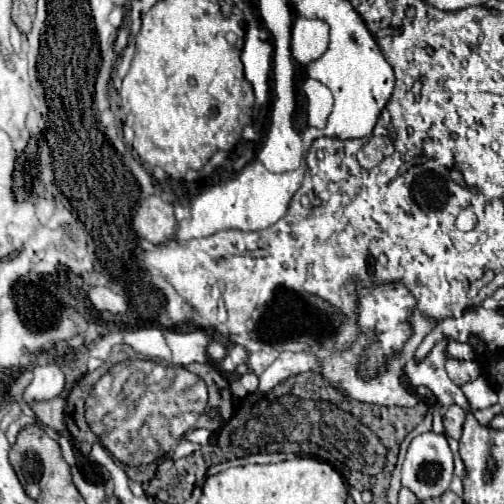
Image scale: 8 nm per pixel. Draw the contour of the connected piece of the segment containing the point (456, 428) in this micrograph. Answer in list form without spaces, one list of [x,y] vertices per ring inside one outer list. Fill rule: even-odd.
[[[450,405],[450,407],[444,411],[442,419],[444,419],[444,427],[446,427],[444,433],[446,433],[448,437],[458,439],[460,433],[462,433],[462,425],[464,425],[466,413],[464,413],[458,405]]]

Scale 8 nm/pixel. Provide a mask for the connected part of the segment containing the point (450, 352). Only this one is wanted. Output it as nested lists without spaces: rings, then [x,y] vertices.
[[[452,341],[446,349],[446,355],[448,357],[454,357],[454,359],[474,359],[474,351],[468,343],[456,343]]]

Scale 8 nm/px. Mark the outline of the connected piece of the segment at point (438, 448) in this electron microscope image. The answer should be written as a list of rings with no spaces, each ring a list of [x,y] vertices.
[[[428,431],[412,439],[406,453],[406,461],[402,465],[402,485],[414,491],[420,501],[442,495],[450,487],[452,473],[454,473],[454,457],[444,435]]]

